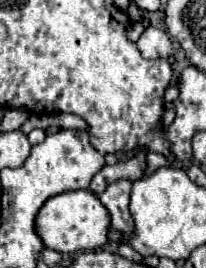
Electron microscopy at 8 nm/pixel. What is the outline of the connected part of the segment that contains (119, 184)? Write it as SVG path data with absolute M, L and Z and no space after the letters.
M118 179L118 181L110 183L104 189L104 193L98 195L98 199L102 201L102 205L110 213L112 227L116 231L122 231L122 233L128 233L128 229L132 229L132 215L128 213L130 187L132 187L130 179Z

